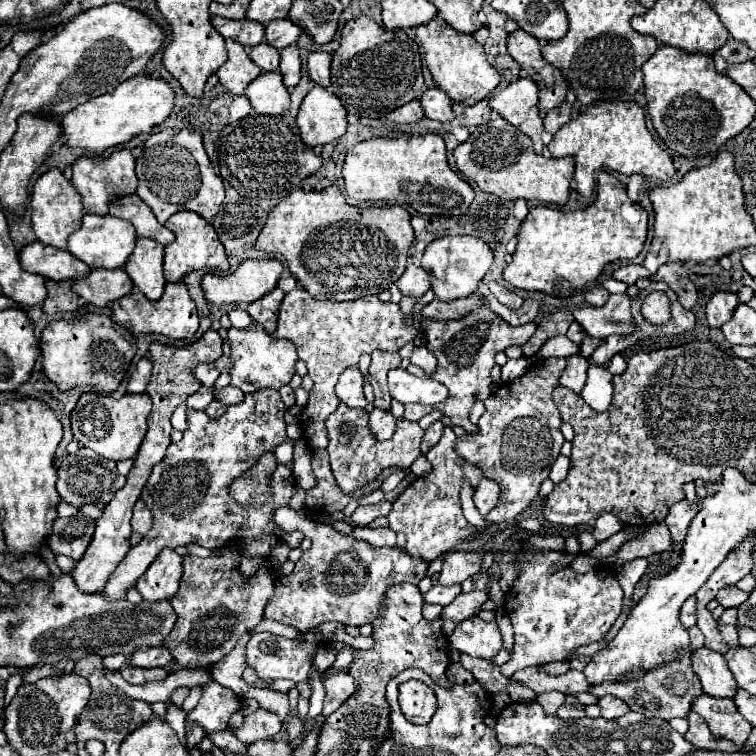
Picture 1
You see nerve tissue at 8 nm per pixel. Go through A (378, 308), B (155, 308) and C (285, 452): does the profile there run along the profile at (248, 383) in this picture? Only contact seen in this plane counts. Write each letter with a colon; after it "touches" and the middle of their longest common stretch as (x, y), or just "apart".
A: touches (288, 340)
B: apart
C: apart

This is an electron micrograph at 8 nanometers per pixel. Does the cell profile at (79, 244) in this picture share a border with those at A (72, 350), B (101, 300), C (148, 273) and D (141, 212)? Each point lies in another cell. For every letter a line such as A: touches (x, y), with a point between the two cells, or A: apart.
A: apart
B: touches (106, 267)
C: touches (131, 252)
D: touches (127, 221)

